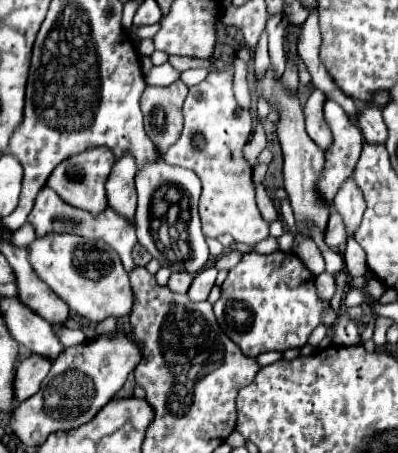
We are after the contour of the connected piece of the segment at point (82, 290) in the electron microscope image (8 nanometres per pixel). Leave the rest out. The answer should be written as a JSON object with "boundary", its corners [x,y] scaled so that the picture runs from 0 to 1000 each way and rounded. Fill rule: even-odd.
{"boundary":[[[126,514],[90,523],[70,545],[70,572],[85,603],[201,700],[261,709],[266,700],[322,695],[337,669],[322,603],[312,598],[296,558],[256,528],[216,528],[181,514]]]}

